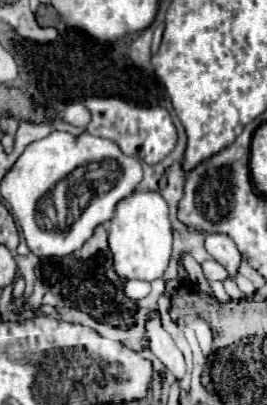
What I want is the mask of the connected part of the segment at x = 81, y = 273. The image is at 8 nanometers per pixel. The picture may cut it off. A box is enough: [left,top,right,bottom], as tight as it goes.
[37,226,133,324]

